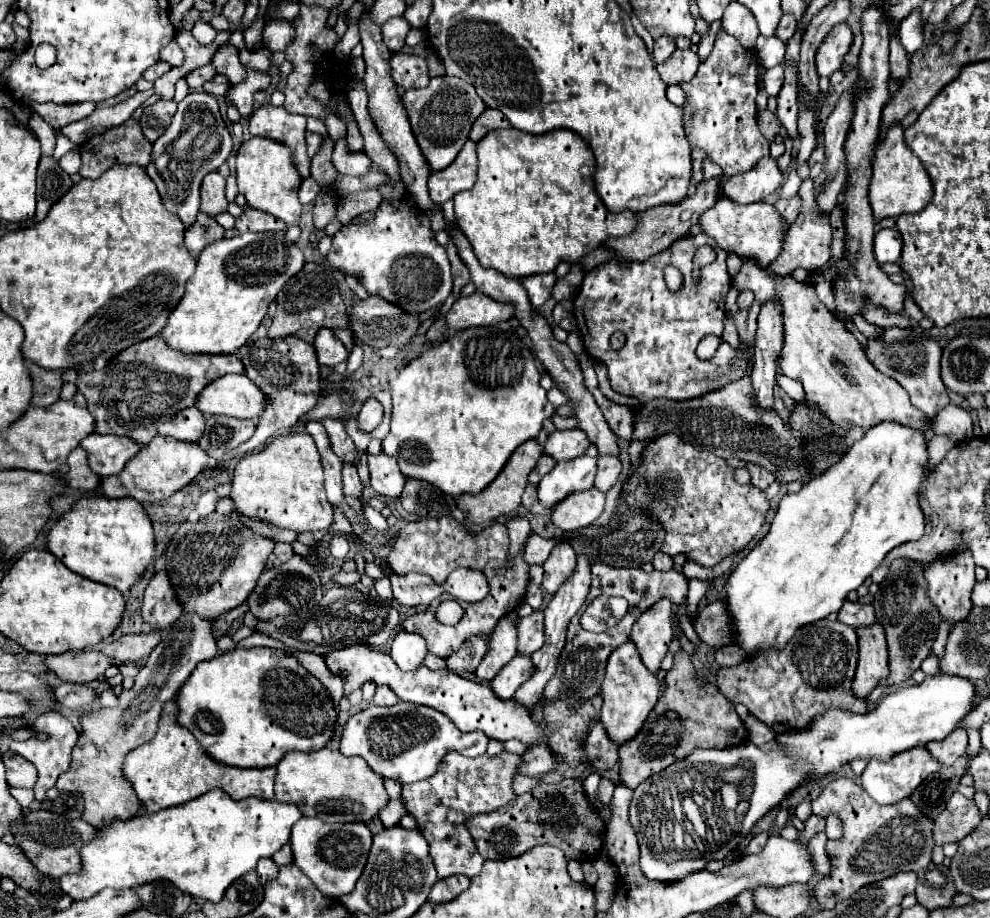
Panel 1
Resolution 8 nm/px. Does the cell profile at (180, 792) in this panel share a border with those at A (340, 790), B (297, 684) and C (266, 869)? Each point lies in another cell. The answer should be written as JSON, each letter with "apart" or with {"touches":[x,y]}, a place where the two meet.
{"A":{"touches":[274,782]},"B":{"touches":[205,752]},"C":"apart"}

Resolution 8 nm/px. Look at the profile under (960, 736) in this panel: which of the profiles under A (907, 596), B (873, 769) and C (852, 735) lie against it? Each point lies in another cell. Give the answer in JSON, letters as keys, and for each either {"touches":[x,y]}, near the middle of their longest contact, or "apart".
{"A":"apart","B":{"touches":[933,756]},"C":{"touches":[941,739]}}

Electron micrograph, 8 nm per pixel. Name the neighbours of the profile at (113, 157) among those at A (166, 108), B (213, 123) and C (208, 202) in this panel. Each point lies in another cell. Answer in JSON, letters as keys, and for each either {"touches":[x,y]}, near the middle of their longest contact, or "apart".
{"A":{"touches":[143,132]},"B":{"touches":[150,155]},"C":"apart"}

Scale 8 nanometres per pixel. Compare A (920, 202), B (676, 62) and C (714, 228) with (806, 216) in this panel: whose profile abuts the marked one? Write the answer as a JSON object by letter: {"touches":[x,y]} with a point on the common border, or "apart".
{"A":"apart","B":"apart","C":{"touches":[781,248]}}

